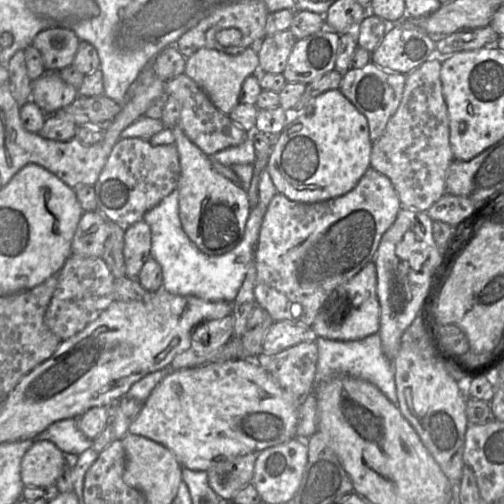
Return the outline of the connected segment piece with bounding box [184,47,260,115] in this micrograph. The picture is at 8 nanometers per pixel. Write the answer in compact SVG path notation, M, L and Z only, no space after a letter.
M248 47L235 55L201 48L186 59L184 74L192 79L209 96L215 107L225 115L239 104L239 94L244 80L259 72L257 47Z

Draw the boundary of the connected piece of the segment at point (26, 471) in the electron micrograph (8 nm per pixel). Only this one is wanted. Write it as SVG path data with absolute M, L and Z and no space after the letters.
M37 441L23 456L21 480L25 487L54 485L65 467L65 455L53 442Z

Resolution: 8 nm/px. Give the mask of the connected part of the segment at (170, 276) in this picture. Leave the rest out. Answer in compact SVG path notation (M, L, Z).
M267 169L260 171L257 205L251 208L244 237L230 252L220 256L209 256L200 251L189 239L182 228L179 217L178 187L166 196L158 205L144 215L145 222L151 229L151 258L162 268L162 288L171 294L196 296L208 301L232 303L246 277L248 268L254 262L260 229L272 198L278 193Z

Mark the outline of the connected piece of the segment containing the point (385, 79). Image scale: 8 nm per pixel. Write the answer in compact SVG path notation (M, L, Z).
M372 62L361 68L349 69L342 75L339 90L367 118L372 142L383 134L389 119L396 112L405 83L406 75L384 70Z

